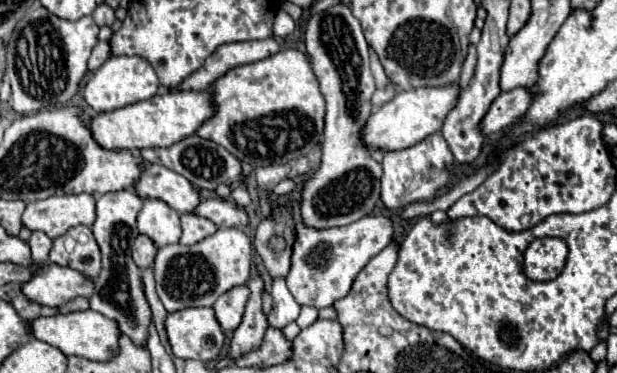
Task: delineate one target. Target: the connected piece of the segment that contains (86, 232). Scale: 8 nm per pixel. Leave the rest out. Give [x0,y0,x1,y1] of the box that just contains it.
[48,225,100,277]

